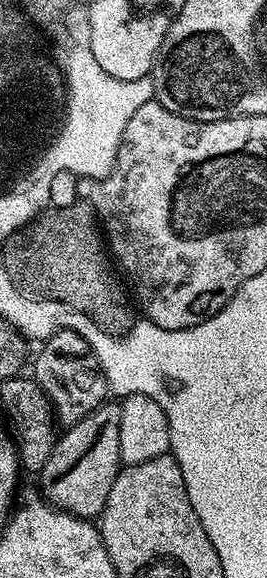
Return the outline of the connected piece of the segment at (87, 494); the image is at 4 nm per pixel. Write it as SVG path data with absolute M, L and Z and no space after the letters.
M106 400L71 427L72 432L66 433L69 434L66 438L64 435L63 442L73 447L62 452L57 467L54 465L44 471L45 479L41 482L44 501L76 518L100 519L107 496L111 496L111 484L115 484L115 476L123 468L119 452L120 415L120 405Z

